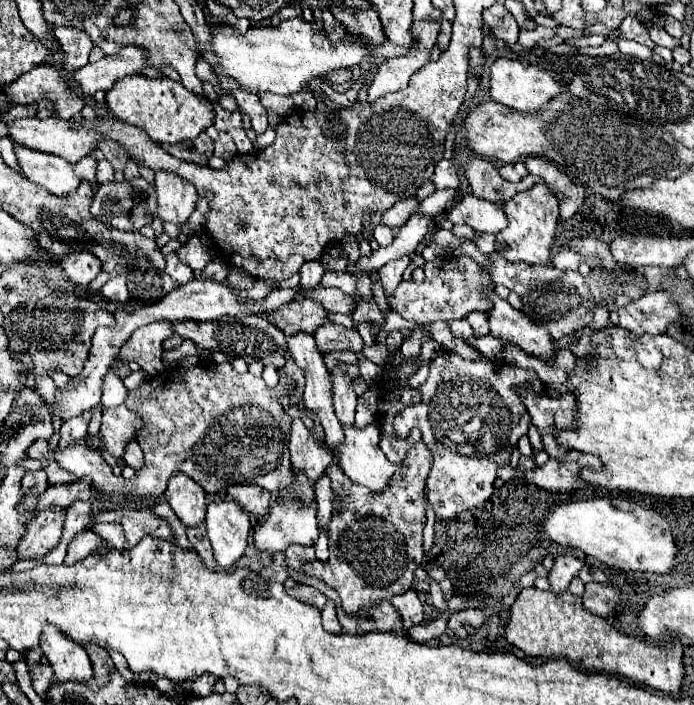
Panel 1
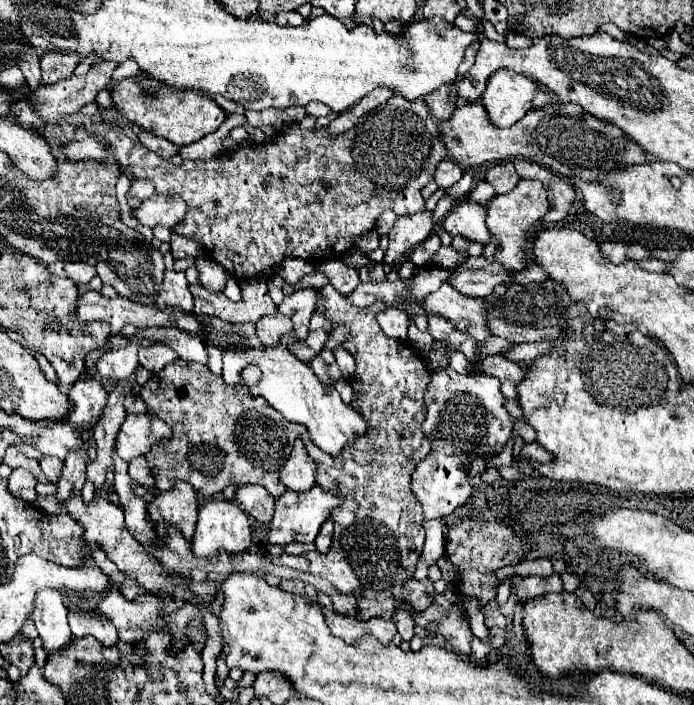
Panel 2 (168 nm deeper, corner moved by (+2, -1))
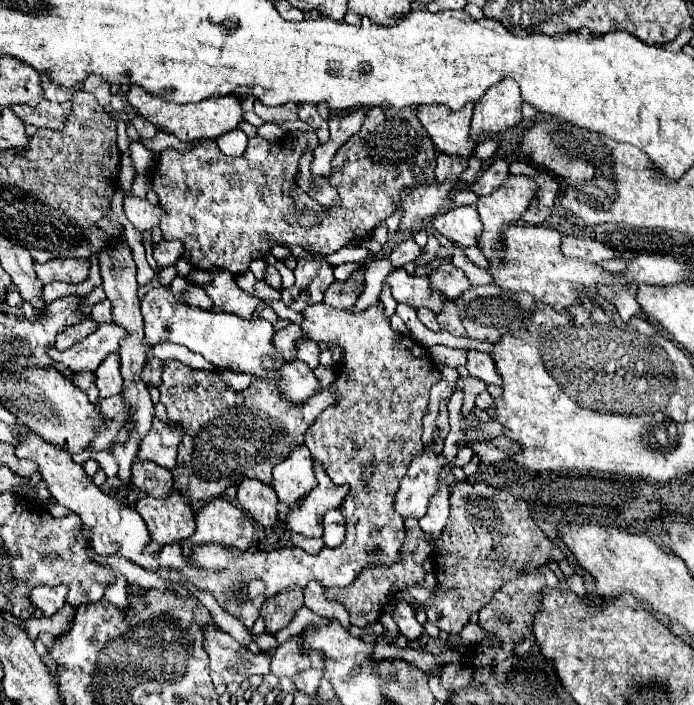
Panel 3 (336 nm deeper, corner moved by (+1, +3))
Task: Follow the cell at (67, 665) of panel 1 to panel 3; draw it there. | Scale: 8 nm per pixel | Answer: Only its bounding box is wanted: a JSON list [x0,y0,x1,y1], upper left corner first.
[29,586,67,616]

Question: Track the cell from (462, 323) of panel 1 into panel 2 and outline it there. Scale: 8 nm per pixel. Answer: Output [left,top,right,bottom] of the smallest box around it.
[428,316,454,340]

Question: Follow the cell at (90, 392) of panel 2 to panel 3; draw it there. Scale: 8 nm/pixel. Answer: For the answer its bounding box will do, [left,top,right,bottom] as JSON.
[73,370,97,404]

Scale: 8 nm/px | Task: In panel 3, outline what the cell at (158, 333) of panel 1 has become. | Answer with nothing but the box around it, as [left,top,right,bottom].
[97,352,123,398]

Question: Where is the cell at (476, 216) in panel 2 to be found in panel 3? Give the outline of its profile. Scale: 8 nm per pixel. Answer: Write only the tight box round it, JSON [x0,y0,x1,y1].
[433,206,483,246]

